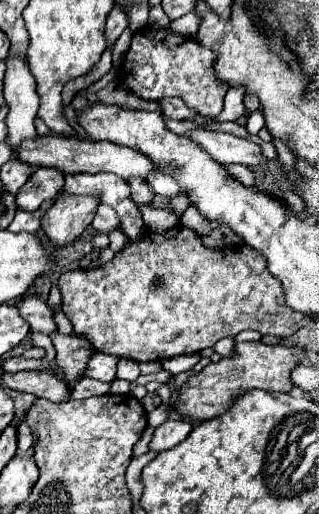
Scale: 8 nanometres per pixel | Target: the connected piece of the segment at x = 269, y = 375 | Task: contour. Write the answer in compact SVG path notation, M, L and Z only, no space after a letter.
M237 343L235 357L225 357L217 363L209 363L201 373L187 379L179 393L177 411L197 421L207 421L223 415L237 397L253 389L265 391L285 391L289 393L295 385L291 381L291 371L299 365L299 349L287 345L265 345L265 343Z

